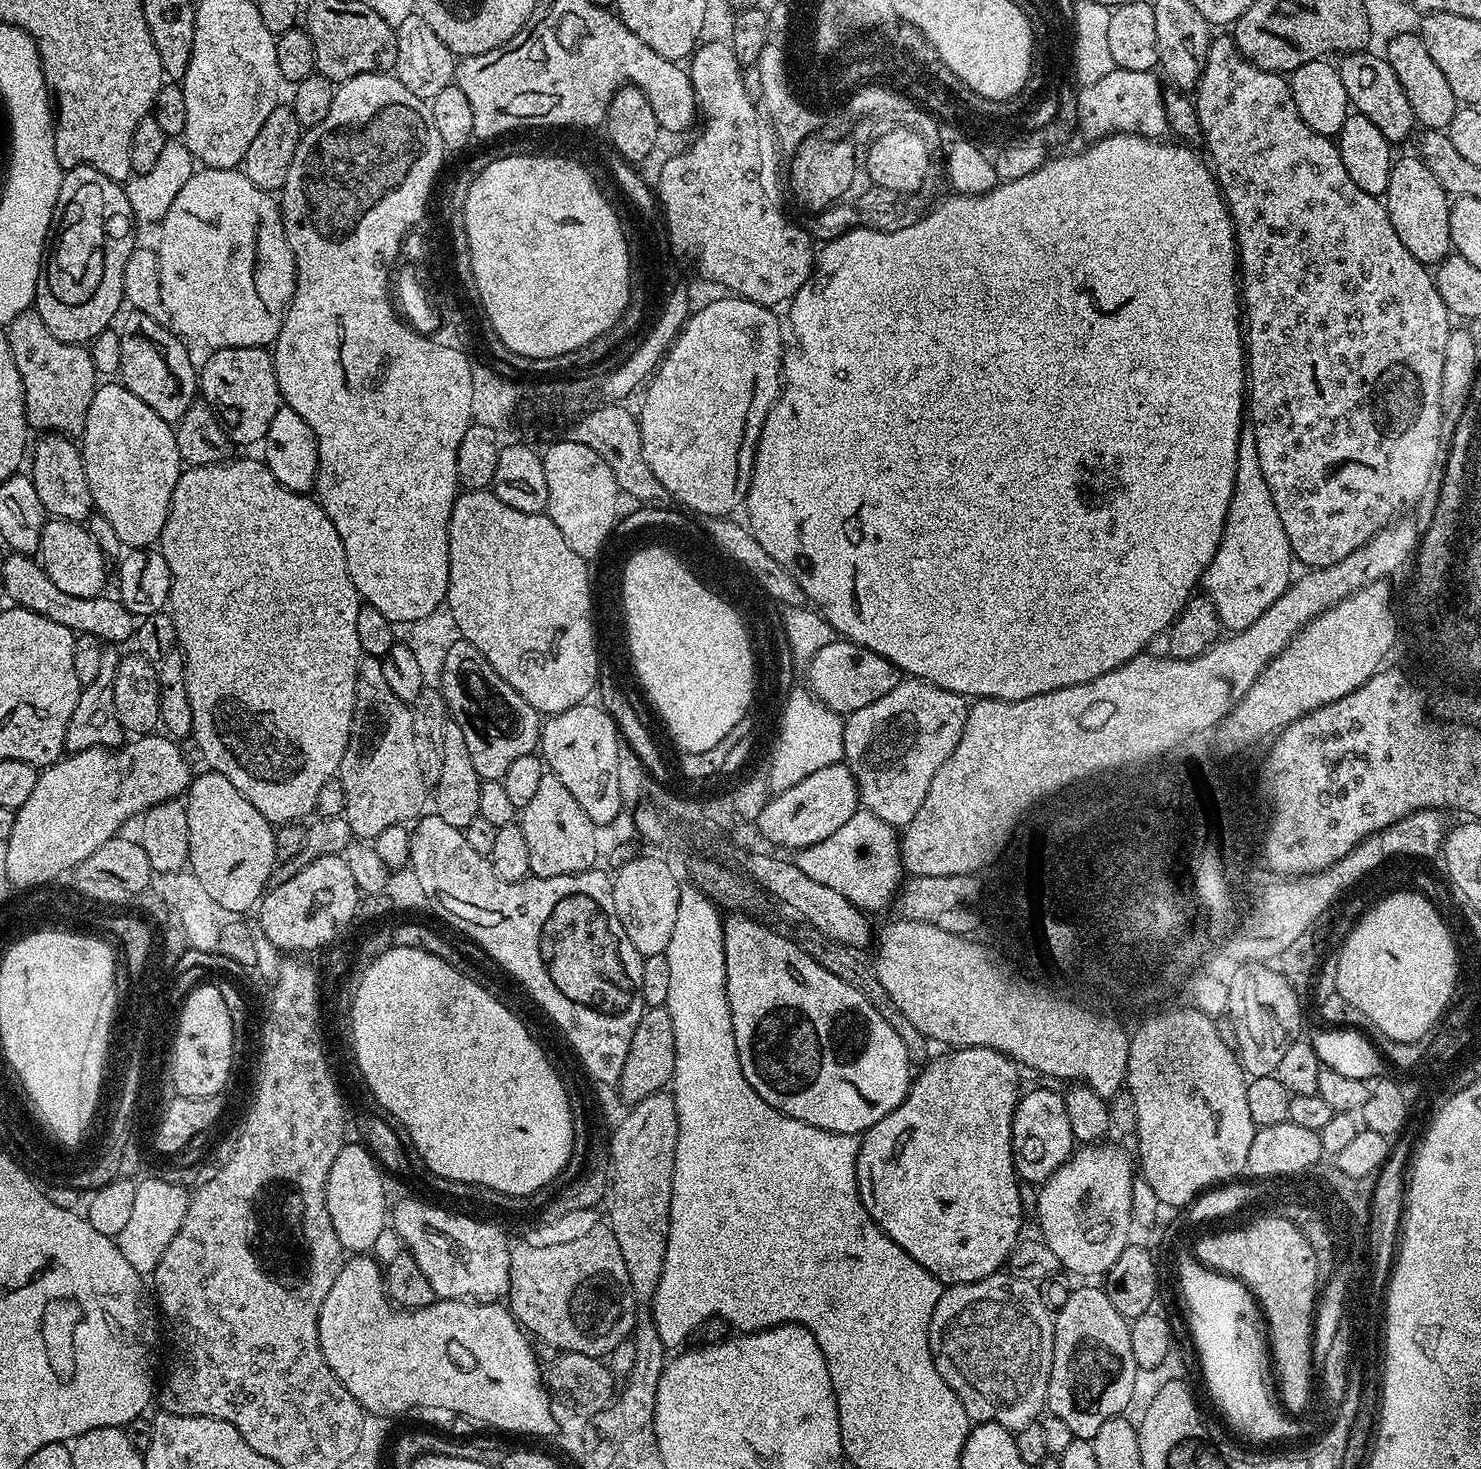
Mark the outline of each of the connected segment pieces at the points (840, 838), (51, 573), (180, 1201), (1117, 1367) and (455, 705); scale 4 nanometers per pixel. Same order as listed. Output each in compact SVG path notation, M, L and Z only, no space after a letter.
M860 810L846 822L846 826L834 830L830 840L816 845L820 852L811 852L814 846L810 846L795 853L794 863L802 874L814 878L814 882L822 882L822 886L830 886L830 890L838 890L838 894L868 914L897 899L902 888L900 875L904 876L906 869L902 863L898 832L893 825L872 812Z
M49 519L40 535L38 560L44 565L50 582L54 582L62 594L74 594L74 598L90 598L105 591L104 579L108 576L104 569L106 557L83 523Z
M158 1178L141 1179L137 1183L134 1211L126 1221L122 1234L114 1237L118 1250L122 1250L122 1258L126 1258L136 1272L155 1272L166 1246L170 1246L174 1234L178 1234L178 1226L182 1226L182 1218L186 1218L189 1199L189 1189L183 1184L160 1181Z
M1096 1286L1096 1288L1080 1289L1077 1287L1075 1290L1072 1290L1066 1304L1054 1316L1054 1362L1050 1366L1047 1411L1053 1416L1062 1418L1062 1422L1066 1422L1066 1426L1070 1426L1073 1437L1091 1440L1094 1434L1098 1434L1098 1430L1102 1427L1102 1422L1106 1422L1112 1416L1119 1416L1125 1411L1124 1407L1131 1402L1132 1395L1136 1392L1136 1376L1138 1377L1138 1369L1134 1362L1134 1350L1130 1350L1129 1321L1125 1320L1122 1314L1118 1314L1118 1310L1114 1310L1114 1302L1110 1302L1110 1298L1104 1293L1103 1287Z
M457 639L445 655L438 691L444 696L451 723L462 730L474 770L481 780L503 780L518 758L533 755L540 743L541 713L536 712L496 673L467 640Z

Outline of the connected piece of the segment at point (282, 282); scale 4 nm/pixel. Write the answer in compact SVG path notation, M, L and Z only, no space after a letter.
M239 167L235 168L205 168L193 171L192 177L178 190L178 198L170 210L166 210L164 219L158 225L160 245L155 245L154 251L158 258L158 282L162 290L162 306L166 306L168 324L177 336L185 341L197 340L200 344L209 344L209 349L218 348L262 348L271 345L282 326L284 316L288 312L288 304L296 289L296 263L294 254L286 242L284 233L284 217L280 215L280 205L277 197L271 192L264 192Z

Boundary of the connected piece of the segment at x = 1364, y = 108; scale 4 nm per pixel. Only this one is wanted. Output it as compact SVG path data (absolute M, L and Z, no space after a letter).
M1372 50L1349 52L1339 57L1338 67L1349 105L1359 115L1370 118L1370 122L1374 122L1390 142L1406 139L1412 128L1417 127L1410 98L1406 98L1406 90L1402 90L1402 82L1398 82L1398 74L1394 74L1394 66L1390 66L1387 58L1375 56Z

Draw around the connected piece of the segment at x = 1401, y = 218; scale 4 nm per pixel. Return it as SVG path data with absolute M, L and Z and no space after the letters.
M1438 178L1433 180L1390 180L1386 186L1382 197L1382 203L1388 209L1390 226L1394 226L1394 234L1402 238L1402 246L1414 254L1421 264L1425 266L1435 266L1449 255L1452 248L1452 239L1450 238L1450 197L1448 192L1438 182Z

